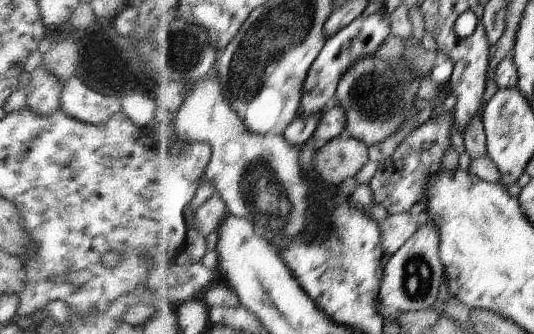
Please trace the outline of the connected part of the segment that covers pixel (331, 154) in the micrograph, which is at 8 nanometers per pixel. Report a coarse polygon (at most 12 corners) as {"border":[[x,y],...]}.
{"border":[[352,135],[329,141],[314,168],[335,188],[370,161],[370,146]]}

